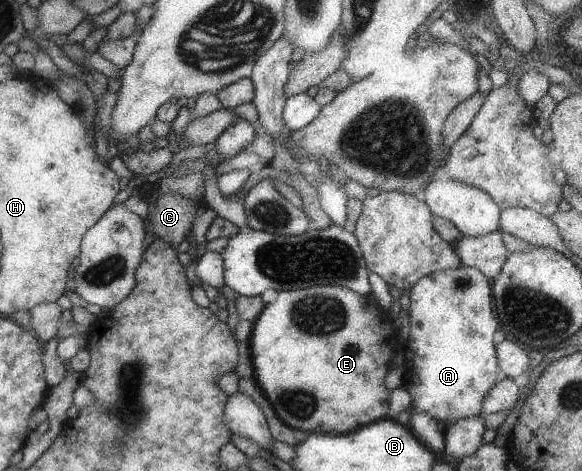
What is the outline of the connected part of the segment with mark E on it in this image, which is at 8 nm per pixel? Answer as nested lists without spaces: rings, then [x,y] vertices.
[[[316,285],[312,288],[304,288],[304,290],[285,290],[279,292],[276,300],[268,303],[259,318],[255,320],[251,337],[247,341],[253,370],[252,376],[262,394],[273,407],[275,414],[288,427],[311,433],[348,434],[348,432],[355,431],[371,422],[379,421],[380,418],[387,418],[390,390],[384,388],[384,376],[388,372],[388,364],[390,364],[390,356],[392,356],[392,344],[388,342],[390,336],[392,336],[392,332],[390,330],[386,332],[384,314],[378,310],[372,294],[362,296],[362,294],[356,294],[352,290],[346,290],[346,288],[336,285]]]

